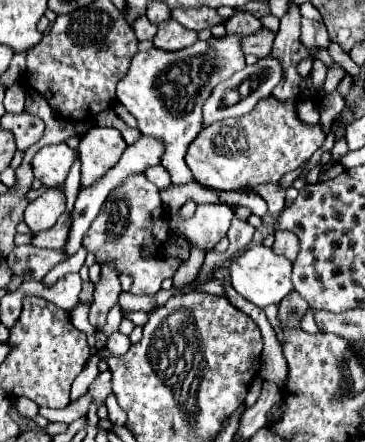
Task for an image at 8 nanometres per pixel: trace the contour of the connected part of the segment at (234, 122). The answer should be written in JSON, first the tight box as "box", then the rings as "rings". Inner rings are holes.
{"box":[185,97,327,191],"rings":[[[275,97],[259,101],[255,111],[213,123],[199,133],[199,139],[187,149],[185,161],[195,181],[219,191],[253,191],[259,185],[277,183],[285,173],[299,169],[319,151],[327,133],[321,123],[305,123],[297,113],[297,99],[283,103]]]}

